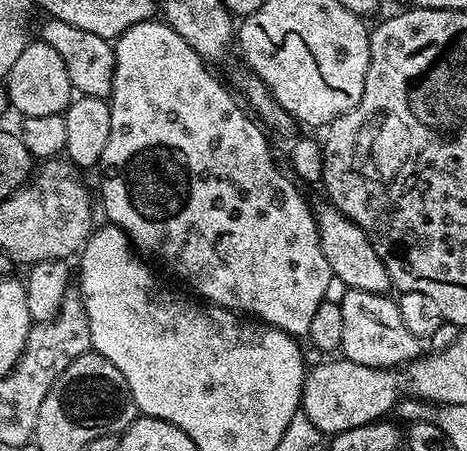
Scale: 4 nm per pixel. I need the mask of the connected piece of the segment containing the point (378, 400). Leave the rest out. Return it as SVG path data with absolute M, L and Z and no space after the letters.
M328 358L325 364L309 371L304 378L302 411L308 415L317 433L335 434L354 430L354 426L368 424L389 415L401 399L399 371L371 368L343 358Z

